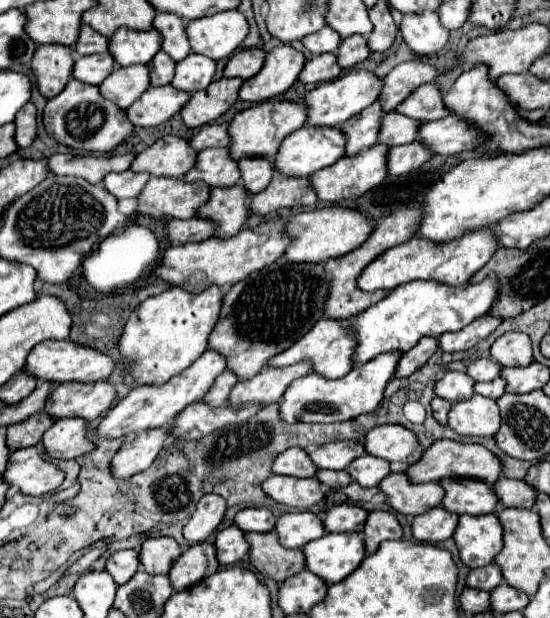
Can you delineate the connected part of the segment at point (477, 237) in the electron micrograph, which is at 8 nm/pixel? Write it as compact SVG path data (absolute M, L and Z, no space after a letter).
M471 230L471 234L465 234L463 238L457 238L455 242L447 242L447 246L435 246L433 242L423 242L423 238L411 238L405 244L393 246L385 250L381 256L377 256L359 276L357 284L361 290L373 292L373 290L393 290L399 284L411 282L411 280L439 280L451 286L467 284L469 278L493 256L499 242L495 238L495 230Z

